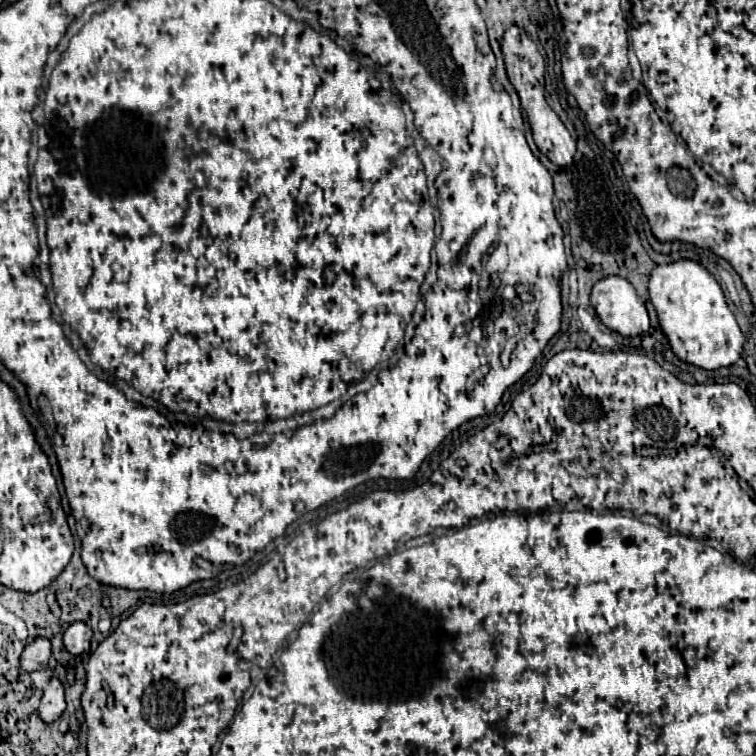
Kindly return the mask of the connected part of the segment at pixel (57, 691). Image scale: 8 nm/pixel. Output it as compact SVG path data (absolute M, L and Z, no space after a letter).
M51 679L49 687L43 691L41 697L41 707L39 707L39 717L45 723L53 723L57 721L65 711L65 693L63 693L63 685L59 679Z

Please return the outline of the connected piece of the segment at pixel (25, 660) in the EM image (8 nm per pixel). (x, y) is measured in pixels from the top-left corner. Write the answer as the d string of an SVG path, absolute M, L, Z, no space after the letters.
M37 637L31 645L25 647L21 655L21 667L31 673L39 669L47 669L47 661L51 657L51 643L45 637Z

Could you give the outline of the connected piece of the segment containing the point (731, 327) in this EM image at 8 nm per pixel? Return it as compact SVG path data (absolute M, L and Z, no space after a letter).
M681 259L669 265L657 265L649 279L649 301L657 311L661 331L681 361L713 371L729 367L741 357L745 337L725 303L719 283L699 263Z

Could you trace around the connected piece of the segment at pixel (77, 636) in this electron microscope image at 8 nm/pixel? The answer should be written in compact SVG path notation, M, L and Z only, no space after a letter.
M73 623L67 627L65 635L63 635L63 645L69 653L73 655L81 655L85 651L89 651L89 641L91 641L91 629L85 623Z

